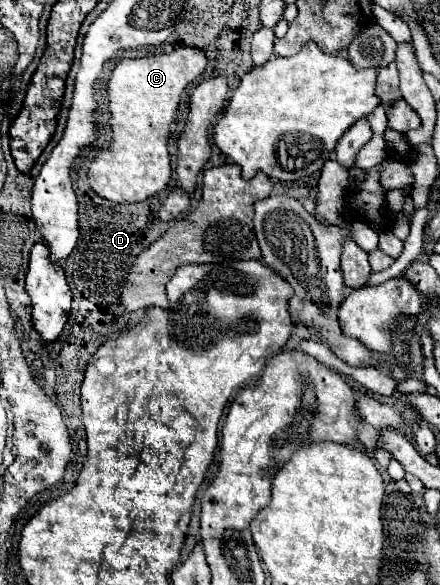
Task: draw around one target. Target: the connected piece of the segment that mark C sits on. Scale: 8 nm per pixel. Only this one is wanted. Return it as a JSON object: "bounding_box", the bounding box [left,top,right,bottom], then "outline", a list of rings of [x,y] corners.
{"bounding_box":[90,46,208,202],"outline":[[[182,46],[170,54],[122,60],[108,80],[112,144],[90,164],[92,190],[112,202],[142,202],[170,182],[168,136],[182,90],[204,74],[208,58],[200,48]]]}

